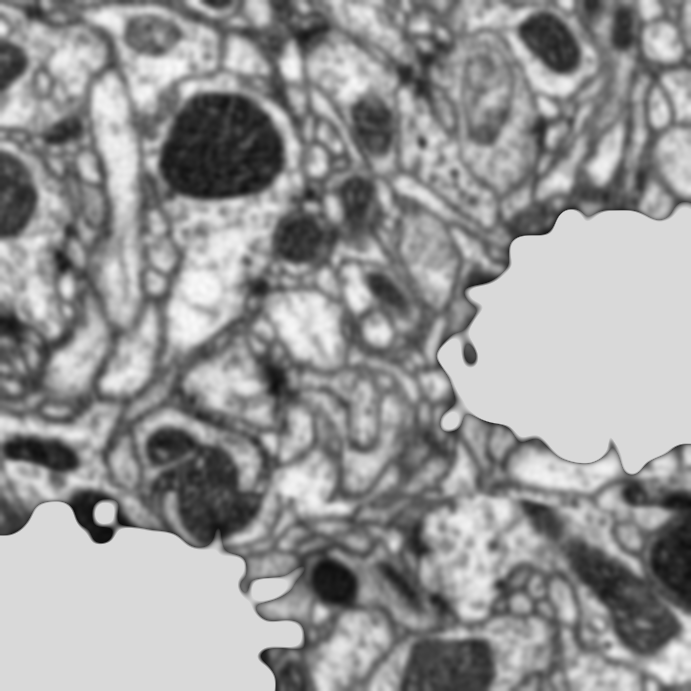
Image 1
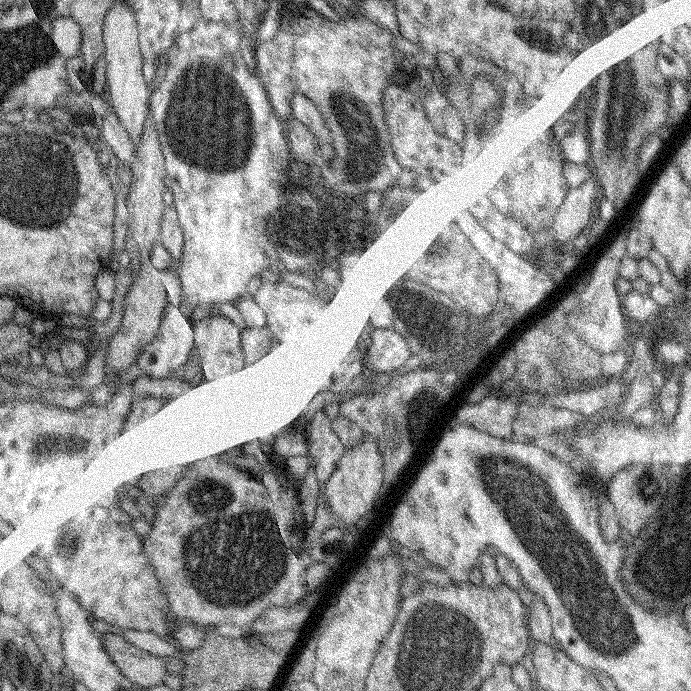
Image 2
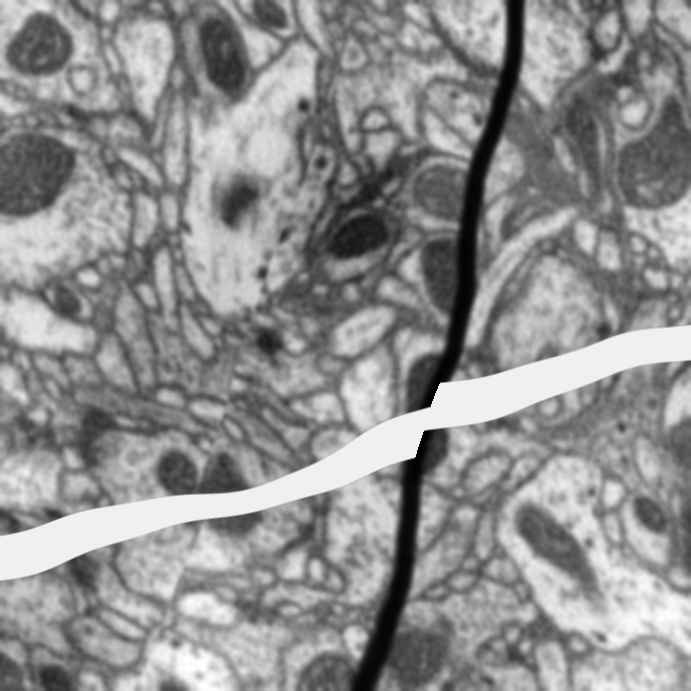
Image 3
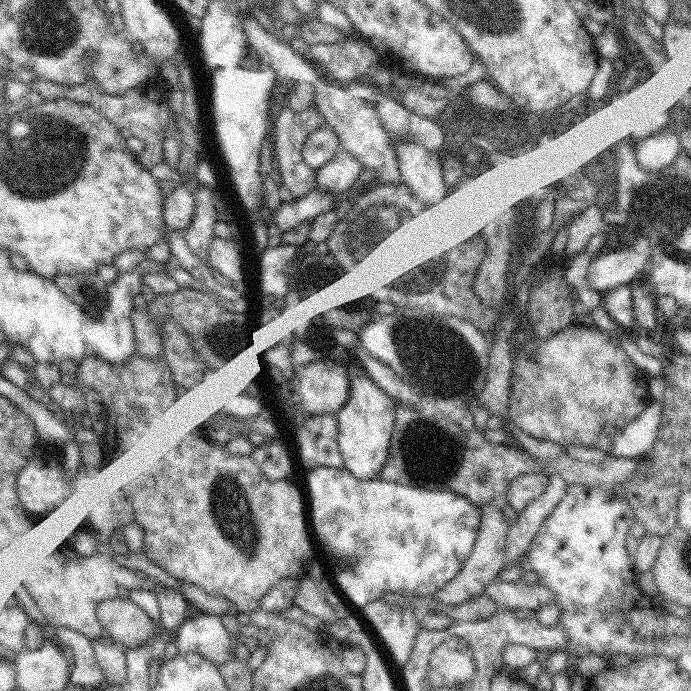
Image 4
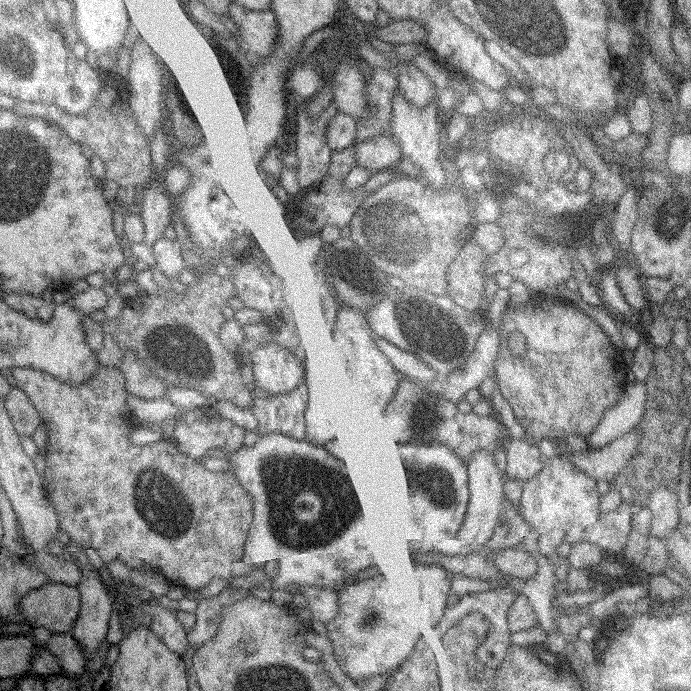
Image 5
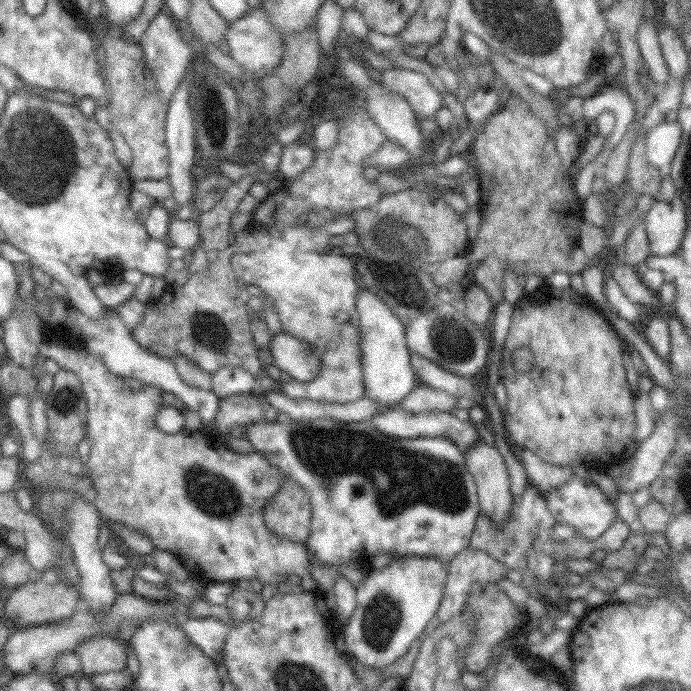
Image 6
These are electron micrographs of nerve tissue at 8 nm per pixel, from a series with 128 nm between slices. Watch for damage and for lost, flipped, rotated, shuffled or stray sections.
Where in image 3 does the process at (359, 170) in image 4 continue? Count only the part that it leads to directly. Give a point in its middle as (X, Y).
(381, 145)

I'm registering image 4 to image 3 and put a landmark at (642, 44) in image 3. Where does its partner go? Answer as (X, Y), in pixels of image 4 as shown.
(644, 53)

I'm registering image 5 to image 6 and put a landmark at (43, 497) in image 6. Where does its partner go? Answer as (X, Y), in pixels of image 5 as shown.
(3, 510)

